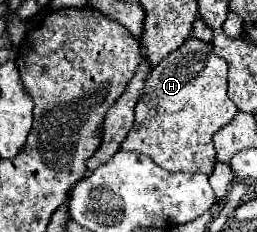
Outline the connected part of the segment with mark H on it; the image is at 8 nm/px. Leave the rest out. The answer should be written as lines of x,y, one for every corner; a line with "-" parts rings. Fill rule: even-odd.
191,37
151,71
135,107
135,123
121,149
151,155
157,165
173,173
211,175
213,163
217,161
213,135
235,113
237,107
227,95
227,61
211,51
211,43

